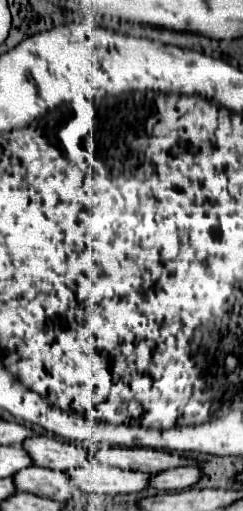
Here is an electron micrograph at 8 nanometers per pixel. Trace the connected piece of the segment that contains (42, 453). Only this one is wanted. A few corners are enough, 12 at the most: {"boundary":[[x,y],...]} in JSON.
{"boundary":[[47,436],[23,442],[35,466],[73,470],[87,448]]}

